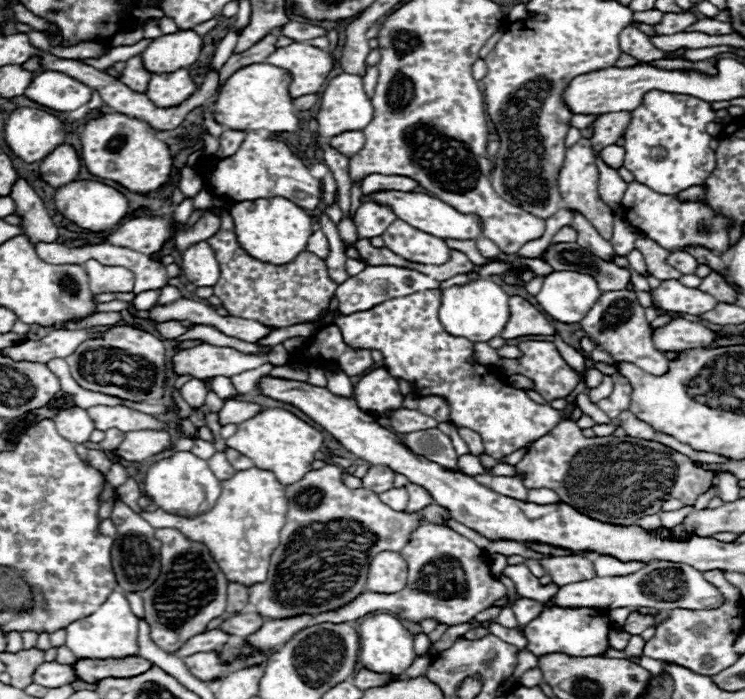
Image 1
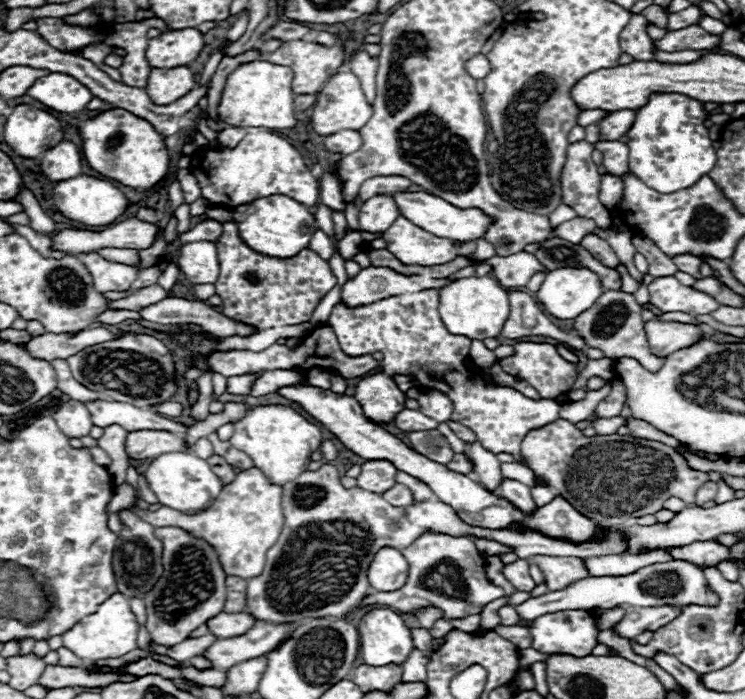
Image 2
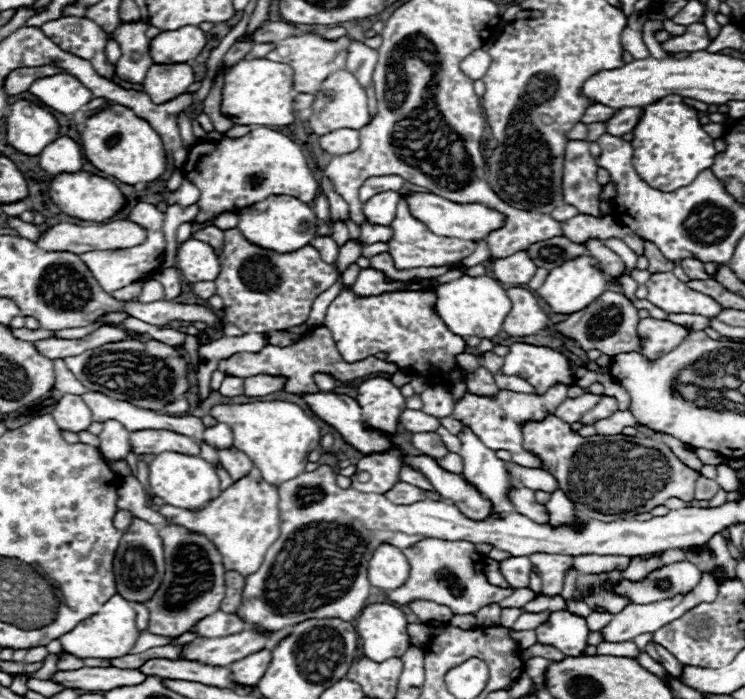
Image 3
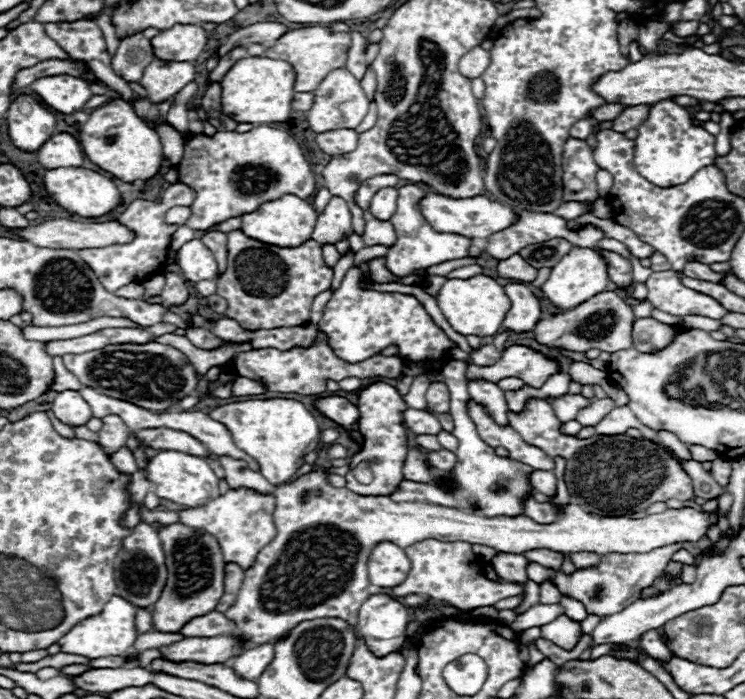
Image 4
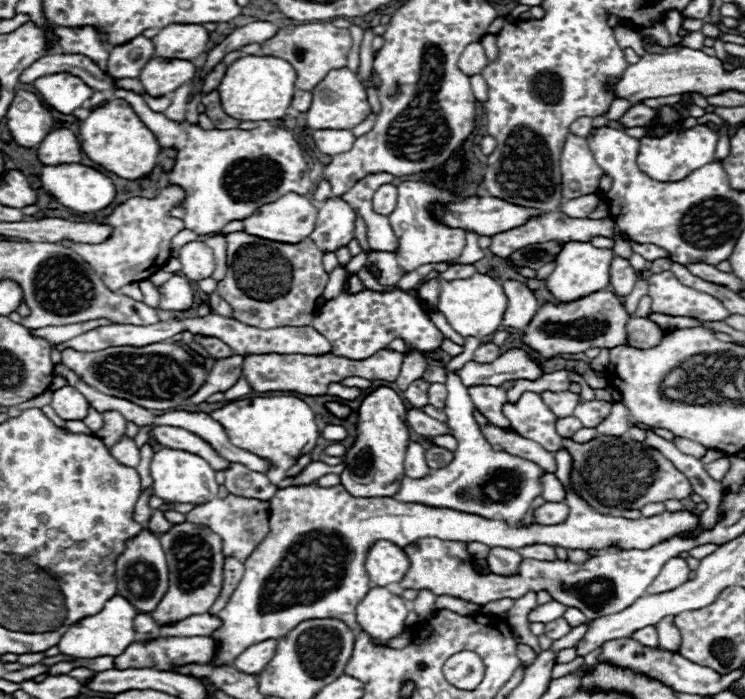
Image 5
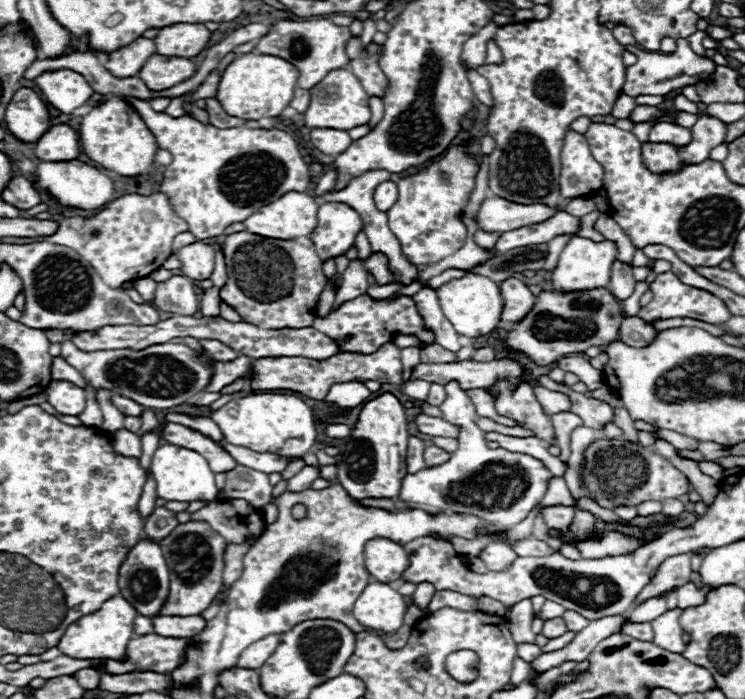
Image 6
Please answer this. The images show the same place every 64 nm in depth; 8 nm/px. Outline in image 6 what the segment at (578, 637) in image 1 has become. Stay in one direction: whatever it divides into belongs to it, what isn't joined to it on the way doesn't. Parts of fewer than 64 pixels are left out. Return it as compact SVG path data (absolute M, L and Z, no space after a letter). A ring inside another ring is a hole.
M560 618L560 620L546 620L546 622L544 622L542 634L544 634L546 638L558 638L558 636L562 636L564 632L568 632L568 628L566 628L566 624L564 624L562 618Z

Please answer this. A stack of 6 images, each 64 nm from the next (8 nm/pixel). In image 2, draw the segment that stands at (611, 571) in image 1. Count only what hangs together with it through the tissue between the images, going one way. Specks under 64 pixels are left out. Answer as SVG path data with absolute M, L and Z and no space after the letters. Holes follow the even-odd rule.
M664 550L650 554L608 554L586 560L590 576L626 576L644 566L672 560Z

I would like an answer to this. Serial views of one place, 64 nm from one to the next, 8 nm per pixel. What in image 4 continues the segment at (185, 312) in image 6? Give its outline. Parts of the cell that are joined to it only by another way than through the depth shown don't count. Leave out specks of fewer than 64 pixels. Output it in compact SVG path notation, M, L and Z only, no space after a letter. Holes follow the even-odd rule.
M164 272L164 278L166 278L166 284L164 284L164 290L160 294L162 304L166 304L166 306L182 304L188 298L186 280L176 272Z

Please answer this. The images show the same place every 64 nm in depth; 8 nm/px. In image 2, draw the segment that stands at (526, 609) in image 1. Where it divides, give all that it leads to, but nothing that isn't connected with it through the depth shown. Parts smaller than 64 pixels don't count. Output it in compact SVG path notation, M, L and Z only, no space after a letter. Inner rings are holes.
M670 560L662 564L652 564L640 568L628 576L588 576L586 580L578 580L564 590L548 592L538 598L530 598L516 608L520 620L534 620L548 612L558 610L608 610L616 606L716 606L718 594L706 584L704 572L684 560Z

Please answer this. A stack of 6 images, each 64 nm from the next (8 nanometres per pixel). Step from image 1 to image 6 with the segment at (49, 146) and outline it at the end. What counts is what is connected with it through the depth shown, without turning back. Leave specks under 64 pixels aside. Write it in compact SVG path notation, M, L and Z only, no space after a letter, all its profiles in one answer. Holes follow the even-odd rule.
M20 88L6 106L8 130L26 144L38 142L46 130L50 130L50 114L40 94L30 88Z

